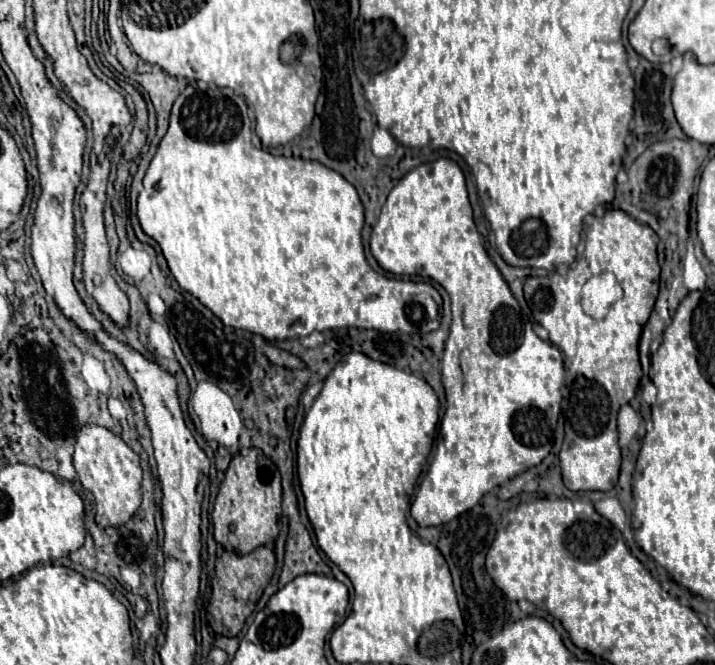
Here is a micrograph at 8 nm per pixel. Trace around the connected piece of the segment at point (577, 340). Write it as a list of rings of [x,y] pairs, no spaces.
[[[608,209],[606,215],[596,219],[590,225],[590,229],[586,231],[586,249],[584,249],[586,261],[596,259],[600,269],[606,269],[606,271],[602,271],[600,275],[594,275],[594,277],[590,277],[592,273],[528,277],[524,283],[526,301],[532,309],[534,319],[544,329],[548,329],[550,341],[564,353],[562,359],[566,357],[565,363],[568,364],[568,368],[564,365],[562,387],[568,386],[570,389],[570,407],[572,409],[568,409],[568,413],[566,413],[566,425],[564,425],[566,437],[564,437],[564,445],[560,451],[560,467],[562,467],[564,485],[570,491],[610,491],[618,483],[620,445],[618,445],[616,415],[618,415],[620,405],[626,405],[632,401],[643,376],[636,345],[640,341],[642,327],[648,321],[650,311],[656,303],[656,295],[658,295],[660,265],[656,259],[656,243],[658,243],[658,235],[648,225],[640,225],[630,215],[626,215],[622,209]]]

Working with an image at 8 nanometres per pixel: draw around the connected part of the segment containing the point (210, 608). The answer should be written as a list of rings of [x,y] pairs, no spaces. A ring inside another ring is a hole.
[[[262,545],[248,555],[238,555],[234,551],[224,551],[220,555],[215,564],[215,575],[211,580],[212,594],[207,605],[208,625],[214,634],[228,633],[234,637],[241,632],[248,615],[254,611],[268,581],[272,579],[274,569],[276,555],[268,545]]]

